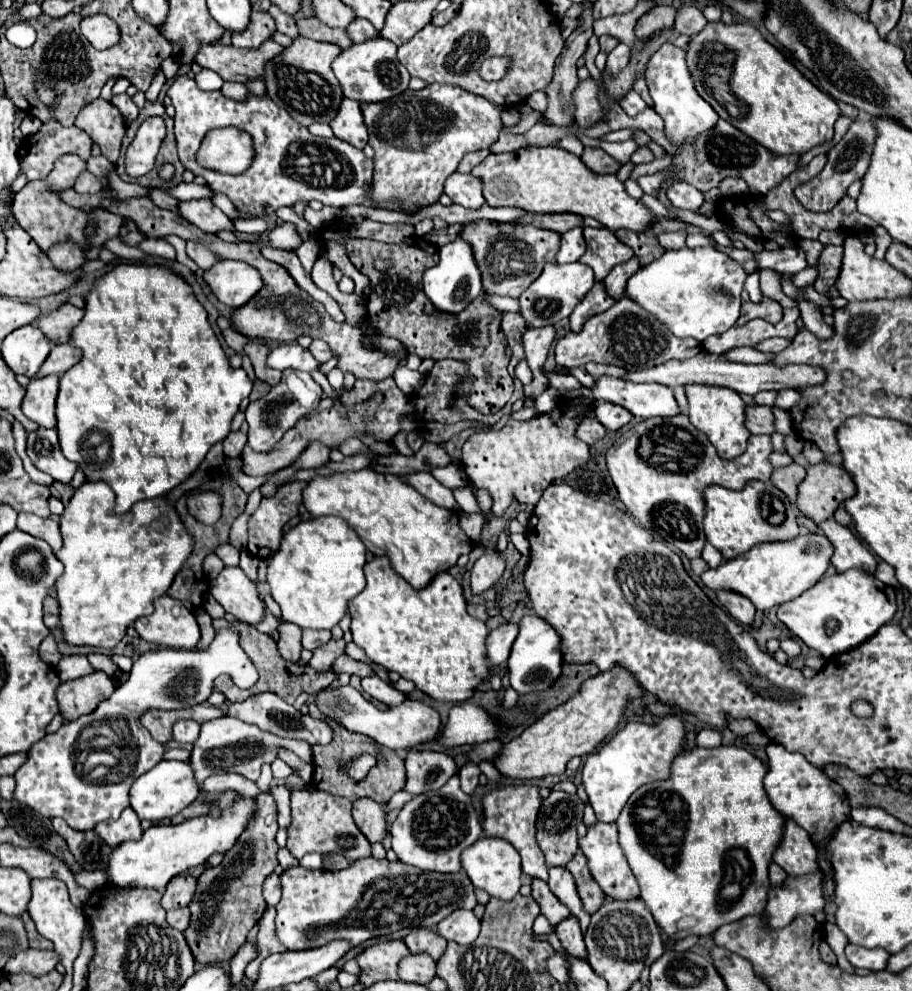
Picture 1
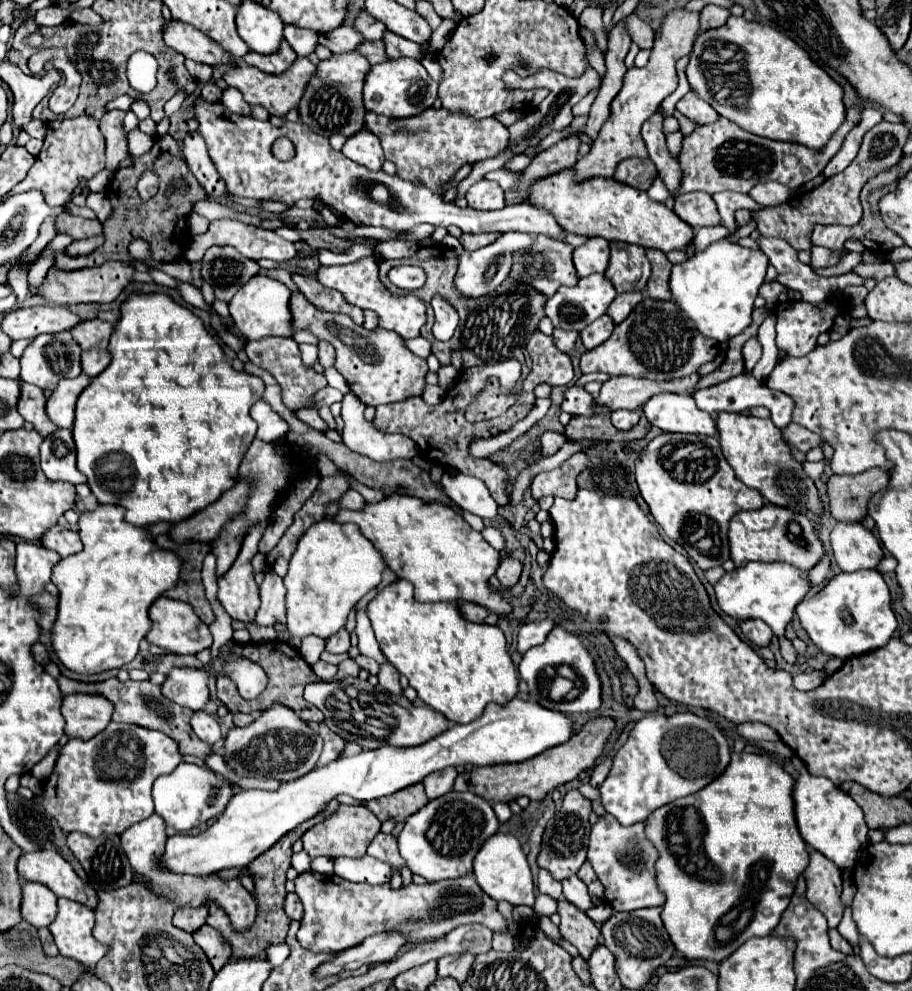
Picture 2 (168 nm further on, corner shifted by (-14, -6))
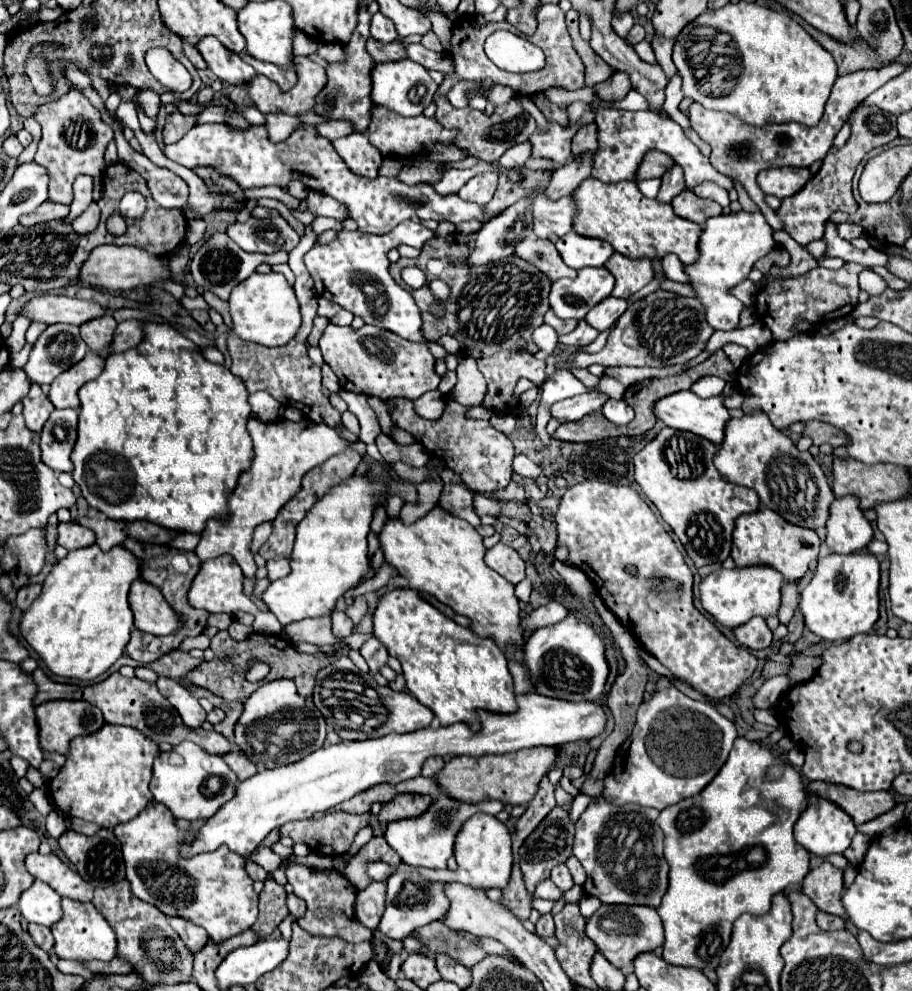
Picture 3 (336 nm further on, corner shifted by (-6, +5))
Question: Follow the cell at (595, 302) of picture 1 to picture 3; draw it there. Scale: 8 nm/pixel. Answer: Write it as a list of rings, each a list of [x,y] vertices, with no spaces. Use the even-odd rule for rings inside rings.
[[[580,321],[578,327],[576,327],[572,333],[560,335],[560,343],[562,343],[562,345],[572,345],[572,347],[586,347],[586,345],[590,345],[596,337],[598,337],[598,331],[592,329],[586,321]]]

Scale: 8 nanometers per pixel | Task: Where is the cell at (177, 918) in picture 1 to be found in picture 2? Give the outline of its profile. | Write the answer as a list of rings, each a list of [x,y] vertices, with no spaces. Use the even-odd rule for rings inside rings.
[[[204,924],[202,928],[198,928],[196,932],[192,932],[192,938],[196,940],[196,944],[206,952],[210,964],[214,966],[214,970],[218,972],[230,958],[230,946],[228,942],[220,936],[218,930],[214,930],[212,926]]]

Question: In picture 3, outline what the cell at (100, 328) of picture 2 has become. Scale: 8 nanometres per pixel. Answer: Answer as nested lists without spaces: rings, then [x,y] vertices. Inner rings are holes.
[[[104,315],[96,321],[90,321],[88,325],[80,327],[80,333],[86,341],[86,345],[100,353],[100,355],[110,355],[110,345],[112,345],[112,337],[114,337],[114,329],[116,329],[116,321],[112,315]]]

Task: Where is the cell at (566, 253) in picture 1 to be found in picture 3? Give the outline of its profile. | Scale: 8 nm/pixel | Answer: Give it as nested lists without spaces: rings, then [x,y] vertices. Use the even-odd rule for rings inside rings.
[[[568,233],[564,235],[558,243],[556,249],[560,257],[564,259],[566,265],[572,269],[582,269],[582,267],[604,267],[604,263],[610,259],[614,253],[610,243],[604,243],[600,239],[590,239],[590,237],[580,237],[578,233]]]

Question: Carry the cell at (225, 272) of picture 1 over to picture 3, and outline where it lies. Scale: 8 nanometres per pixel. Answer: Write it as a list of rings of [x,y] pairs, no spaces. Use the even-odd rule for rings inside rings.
[[[254,273],[252,277],[248,277],[248,281],[236,285],[230,295],[230,315],[234,321],[234,333],[238,337],[264,347],[286,345],[298,335],[298,329],[302,325],[298,299],[282,273]]]

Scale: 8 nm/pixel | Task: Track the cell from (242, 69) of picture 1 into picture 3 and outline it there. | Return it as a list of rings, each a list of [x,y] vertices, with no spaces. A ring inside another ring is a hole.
[[[296,57],[294,59],[296,63],[296,69],[298,69],[298,83],[292,91],[288,93],[280,93],[280,87],[274,83],[274,81],[268,81],[268,77],[254,77],[248,85],[246,85],[246,91],[250,95],[250,99],[254,101],[254,105],[266,115],[266,113],[288,113],[288,115],[304,115],[304,113],[310,113],[314,111],[314,105],[316,105],[316,97],[322,93],[322,89],[326,87],[328,83],[328,77],[326,77],[326,69],[320,67],[318,63],[312,63],[308,57]]]

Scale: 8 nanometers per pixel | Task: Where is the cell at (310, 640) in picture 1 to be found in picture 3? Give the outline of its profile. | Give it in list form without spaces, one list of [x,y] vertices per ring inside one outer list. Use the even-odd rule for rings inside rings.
[[[332,611],[332,631],[334,631],[336,637],[344,639],[344,637],[348,637],[352,633],[352,629],[354,629],[354,623],[346,613]]]

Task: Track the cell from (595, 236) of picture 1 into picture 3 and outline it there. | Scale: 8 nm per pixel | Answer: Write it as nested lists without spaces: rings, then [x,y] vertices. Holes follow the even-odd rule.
[[[614,253],[604,267],[616,277],[612,295],[620,299],[628,299],[654,279],[652,261],[628,261],[620,253]]]

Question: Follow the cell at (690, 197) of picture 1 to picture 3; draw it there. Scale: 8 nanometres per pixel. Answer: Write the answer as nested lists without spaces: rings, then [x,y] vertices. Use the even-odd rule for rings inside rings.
[[[692,191],[680,193],[680,197],[676,197],[676,201],[672,201],[672,207],[674,207],[674,213],[678,217],[700,223],[700,225],[706,223],[708,217],[722,213],[722,207],[716,201],[700,199]]]

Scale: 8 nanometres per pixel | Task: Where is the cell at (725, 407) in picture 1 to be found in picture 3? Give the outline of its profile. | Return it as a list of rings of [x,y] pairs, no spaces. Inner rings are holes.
[[[764,413],[744,415],[728,423],[726,439],[718,449],[714,465],[726,481],[754,489],[762,505],[782,515],[788,523],[814,531],[826,525],[828,507],[834,499],[826,473],[808,451],[800,453],[796,445],[782,431],[778,431]],[[802,483],[814,483],[818,487],[818,495],[812,501],[806,499],[806,489],[802,489]],[[794,491],[798,491],[796,497],[792,497]]]

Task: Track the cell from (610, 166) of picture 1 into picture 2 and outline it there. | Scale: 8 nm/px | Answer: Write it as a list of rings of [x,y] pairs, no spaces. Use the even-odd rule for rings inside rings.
[[[626,158],[616,166],[614,172],[614,180],[624,182],[638,190],[646,190],[656,176],[658,172],[652,160],[642,160],[642,158]]]

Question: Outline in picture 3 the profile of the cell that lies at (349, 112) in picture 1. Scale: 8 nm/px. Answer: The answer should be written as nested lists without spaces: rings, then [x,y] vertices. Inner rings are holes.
[[[352,133],[348,137],[336,139],[332,145],[352,173],[366,179],[376,179],[382,165],[382,155],[374,145],[370,145],[366,133]]]

